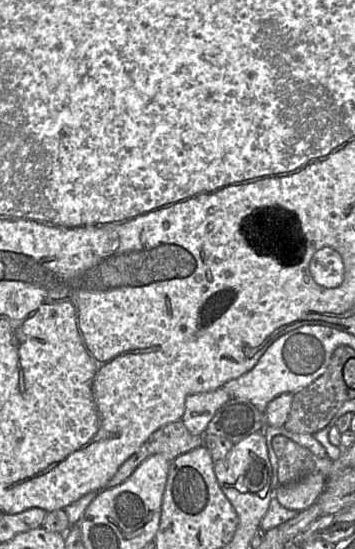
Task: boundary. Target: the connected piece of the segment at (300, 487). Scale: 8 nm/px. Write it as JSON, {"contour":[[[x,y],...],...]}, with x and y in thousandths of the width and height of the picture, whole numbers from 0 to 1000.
{"contour":[[[876,863],[834,878],[786,883],[769,903],[797,923],[848,933],[896,911],[918,883],[913,865]]]}

